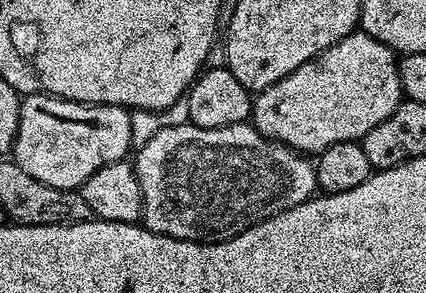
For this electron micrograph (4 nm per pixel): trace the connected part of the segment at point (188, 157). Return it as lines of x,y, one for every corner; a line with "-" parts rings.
189,123
164,127
160,131
156,131
156,135
152,135
152,139
148,139
148,143
137,146
136,153
138,153
138,158
133,158
132,164
136,171
136,179
140,179
140,191
142,192
141,224
154,233
181,241
227,241
240,235
245,229
251,229
257,221
263,221
280,211
309,201
311,197
315,196
318,189
317,173
314,170
315,162
309,156
299,153
297,149
288,148
281,141
269,141
250,123
216,127
215,129
201,129

